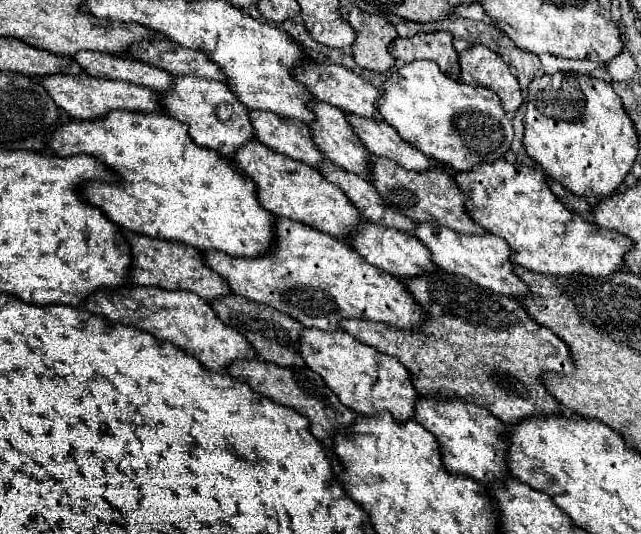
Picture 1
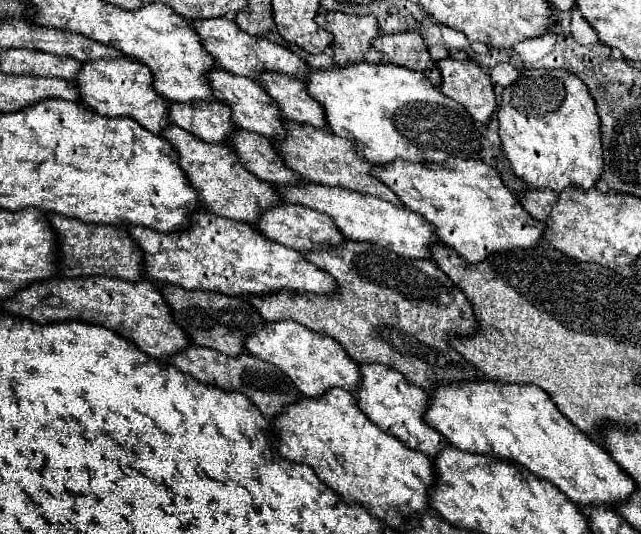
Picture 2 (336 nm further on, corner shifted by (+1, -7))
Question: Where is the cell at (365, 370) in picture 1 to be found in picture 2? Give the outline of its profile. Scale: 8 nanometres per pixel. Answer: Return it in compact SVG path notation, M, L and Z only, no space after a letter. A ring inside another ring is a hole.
M296 321L266 323L260 331L244 339L244 347L248 353L284 371L292 379L292 383L298 387L298 391L304 393L306 397L320 397L332 387L342 387L352 393L352 385L360 381L360 373L356 373L358 363L352 361L334 339L320 335L316 331L310 331Z

